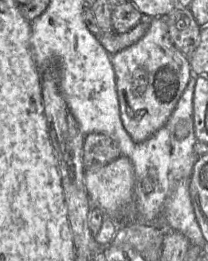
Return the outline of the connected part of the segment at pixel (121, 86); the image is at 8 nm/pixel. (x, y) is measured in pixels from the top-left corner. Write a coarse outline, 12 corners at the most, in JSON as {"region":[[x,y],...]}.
{"region":[[164,17],[111,55],[122,124],[144,142],[192,76]]}

